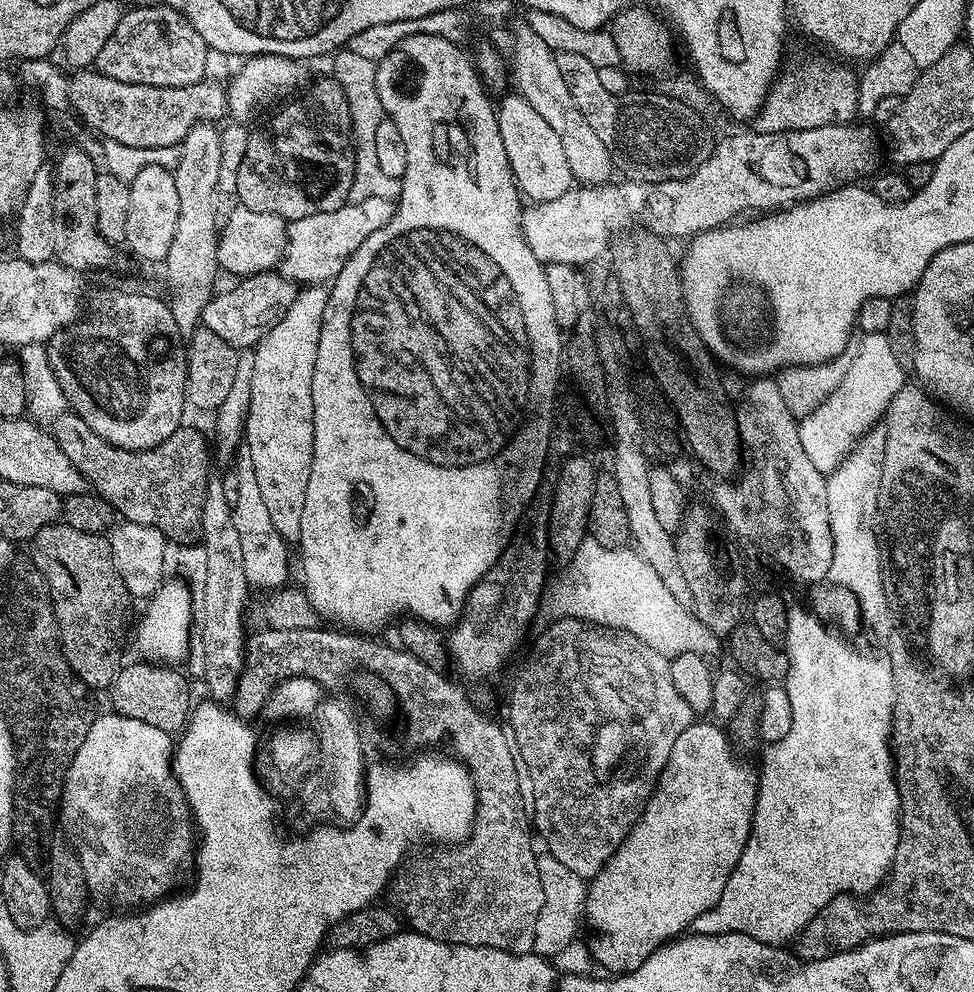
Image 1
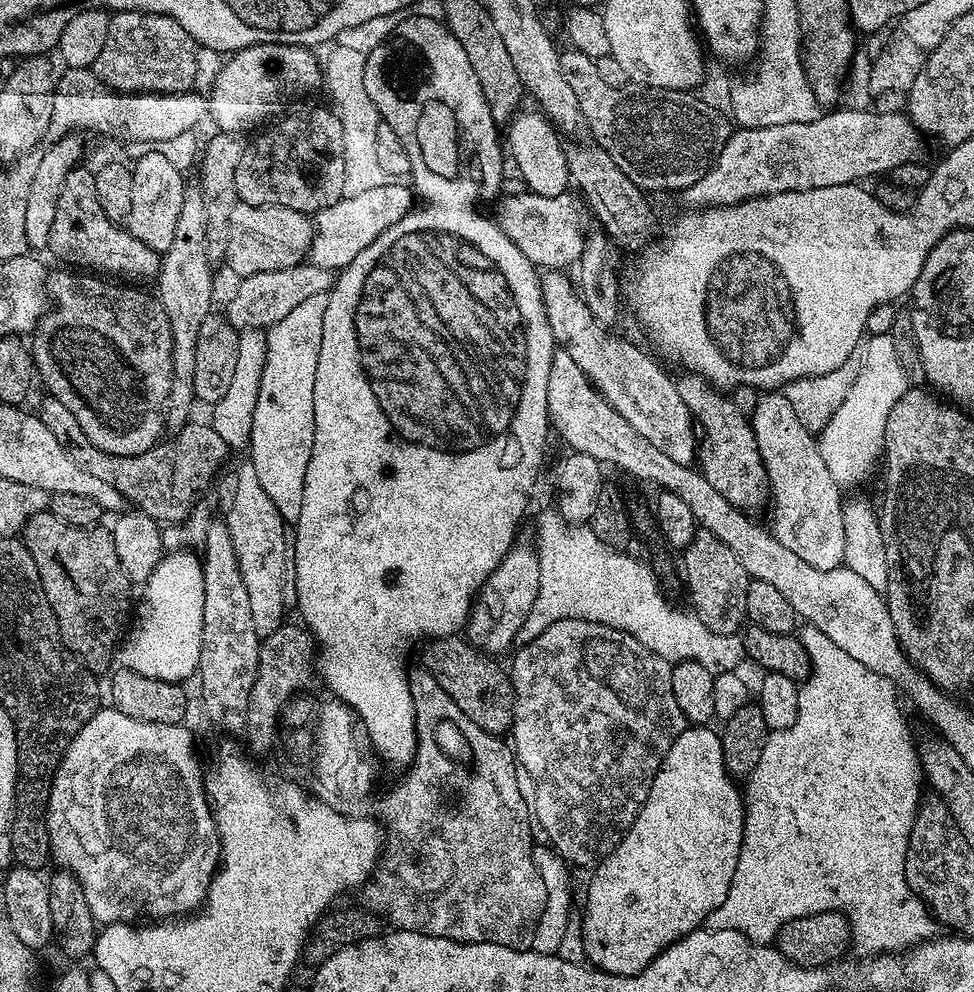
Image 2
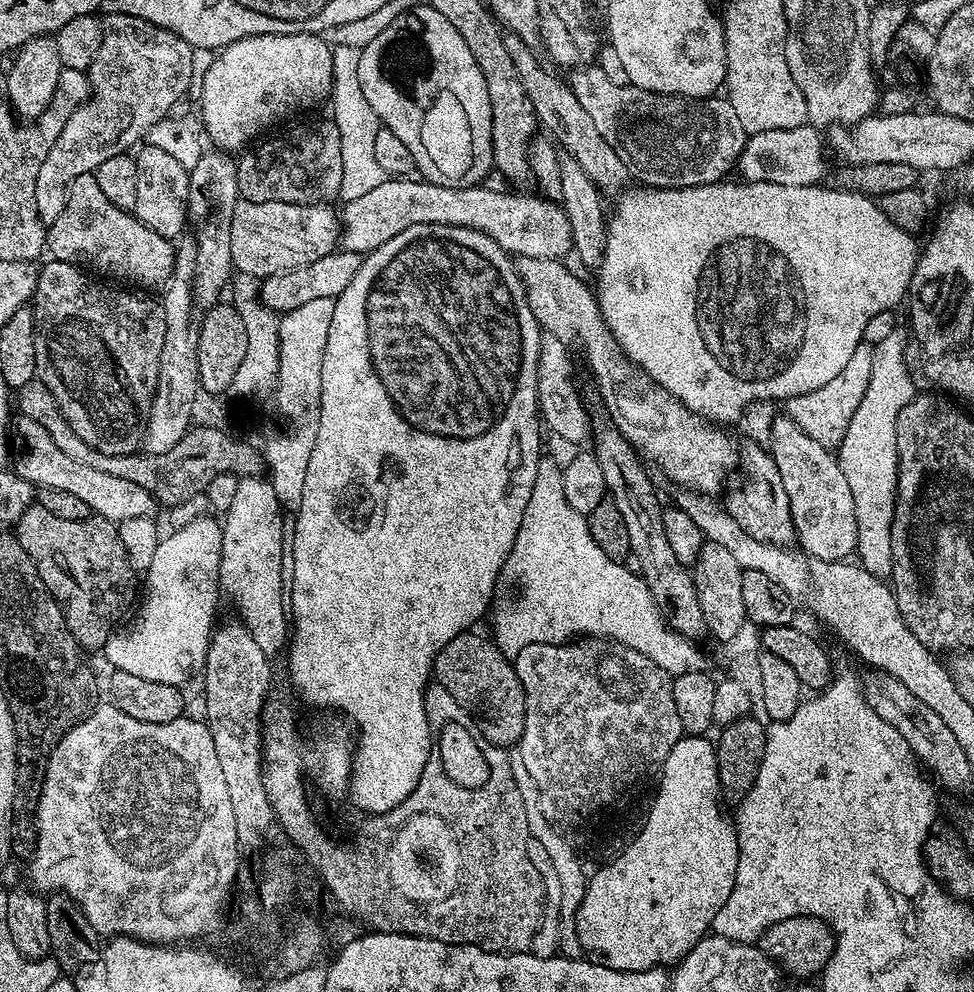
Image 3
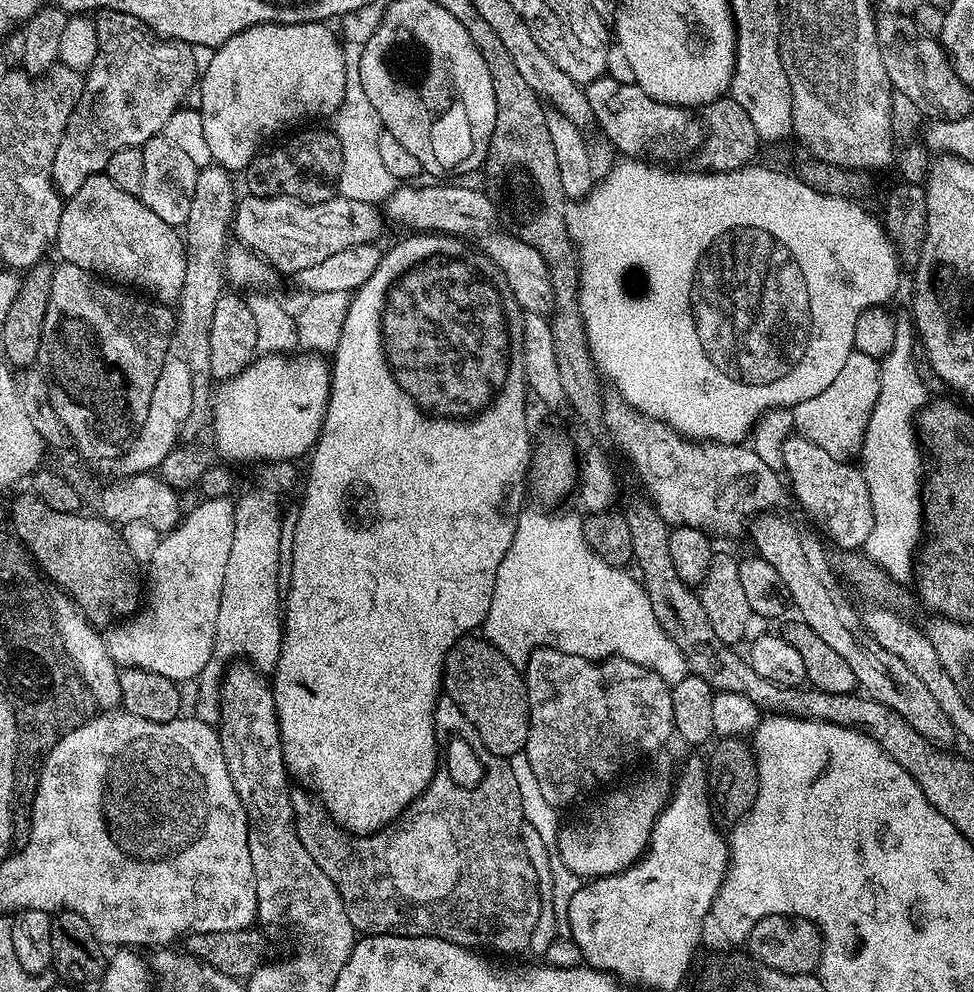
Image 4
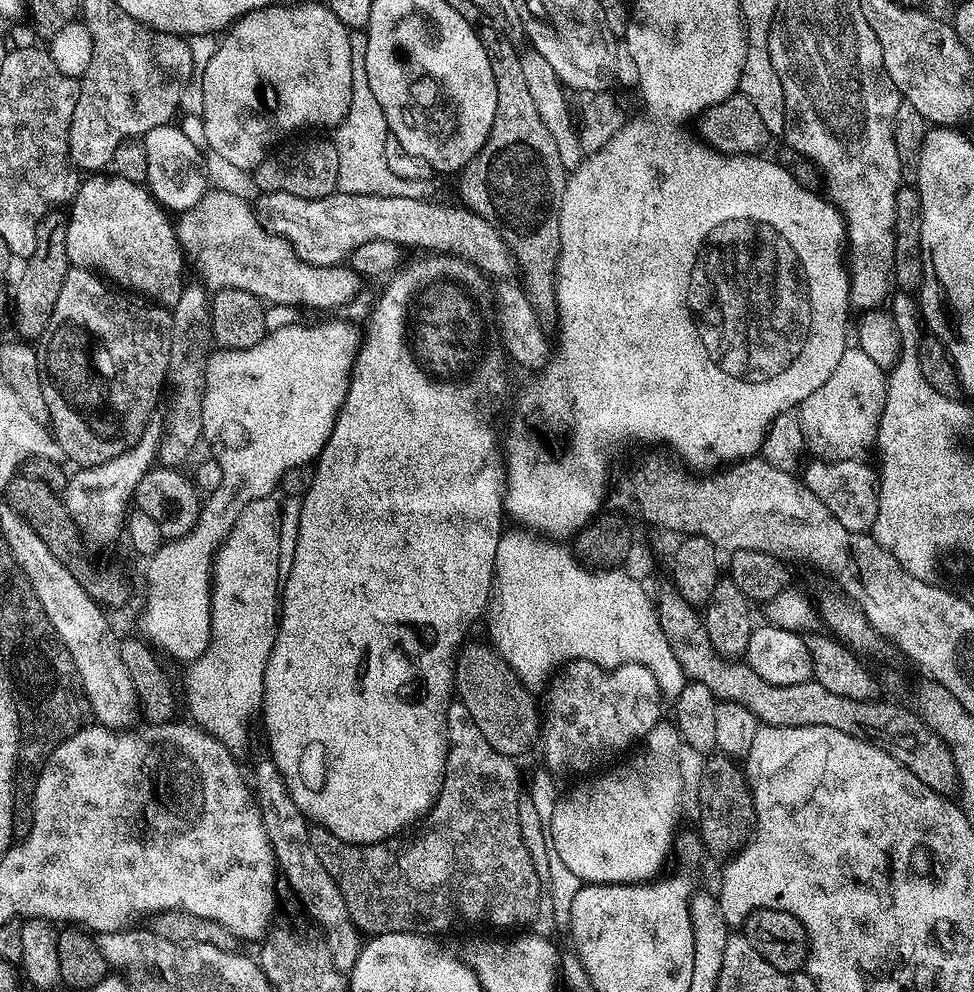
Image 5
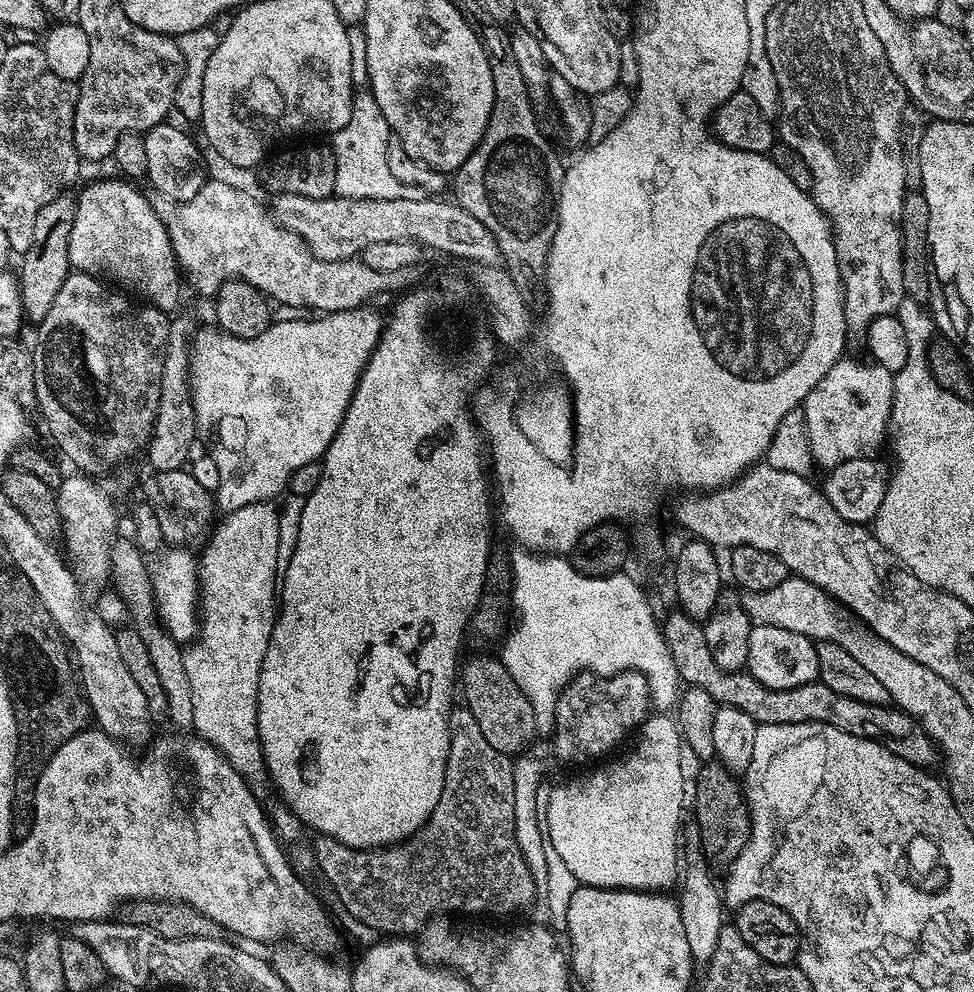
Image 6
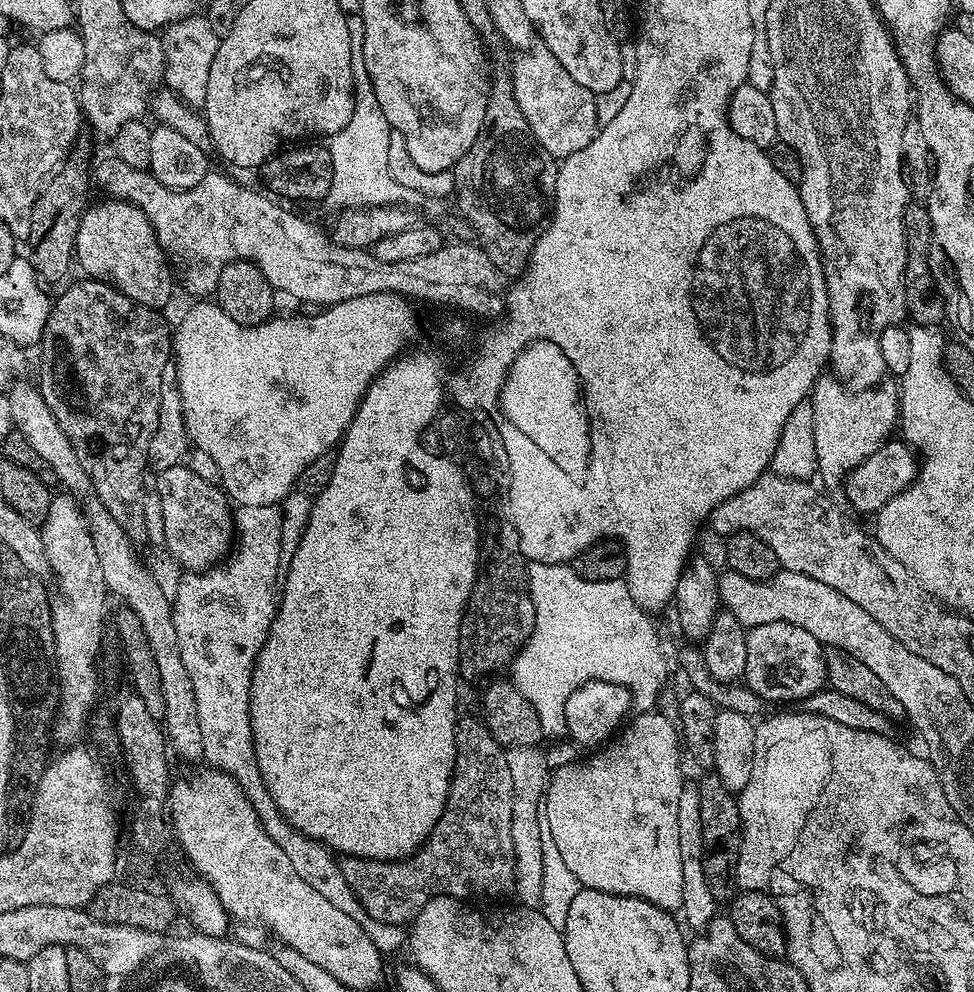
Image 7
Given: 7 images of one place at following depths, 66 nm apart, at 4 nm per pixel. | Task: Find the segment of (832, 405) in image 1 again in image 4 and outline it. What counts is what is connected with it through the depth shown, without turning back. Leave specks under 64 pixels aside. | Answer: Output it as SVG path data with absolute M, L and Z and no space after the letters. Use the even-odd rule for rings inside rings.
M897 315L894 344L879 361L881 390L858 453L858 467L868 483L874 516L870 538L866 538L863 551L896 582L913 575L914 557L922 543L920 531L926 528L922 519L922 448L914 421L920 409L928 403L930 393L924 385L922 372L916 369L912 340L914 344L913 317Z

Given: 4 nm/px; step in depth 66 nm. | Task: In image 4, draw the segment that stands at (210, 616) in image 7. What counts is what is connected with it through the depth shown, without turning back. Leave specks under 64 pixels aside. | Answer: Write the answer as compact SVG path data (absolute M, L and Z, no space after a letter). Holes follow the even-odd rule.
M257 487L255 491L248 492L241 500L235 501L236 517L232 523L234 544L230 546L230 562L226 562L226 578L218 606L216 645L210 662L198 677L198 685L200 684L198 716L210 725L215 725L220 719L222 677L229 661L233 658L247 658L253 668L271 674L276 670L278 654L282 650L284 637L282 572L280 576L282 500L279 495L262 487Z

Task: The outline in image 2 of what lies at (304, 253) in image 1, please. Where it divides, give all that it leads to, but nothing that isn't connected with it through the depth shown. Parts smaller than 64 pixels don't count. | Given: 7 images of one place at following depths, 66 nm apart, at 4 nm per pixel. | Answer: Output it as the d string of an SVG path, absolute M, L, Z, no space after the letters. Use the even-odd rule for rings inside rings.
M389 182L365 190L363 194L344 195L334 206L326 206L326 210L315 213L311 263L333 270L344 269L350 262L354 262L359 252L370 246L370 242L374 242L374 238L390 230L390 226L394 226L412 211L412 196L414 197L413 189L407 183Z

